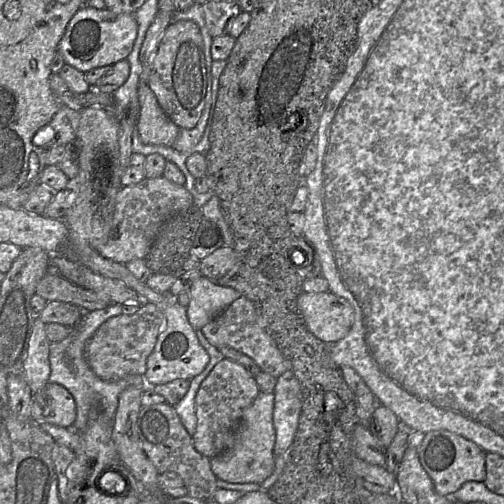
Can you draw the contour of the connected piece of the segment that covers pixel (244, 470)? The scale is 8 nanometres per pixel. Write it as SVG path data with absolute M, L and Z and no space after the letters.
M260 392L253 403L244 410L232 445L210 459L210 466L217 479L229 483L261 484L275 468L274 444L276 439L273 424L274 395Z

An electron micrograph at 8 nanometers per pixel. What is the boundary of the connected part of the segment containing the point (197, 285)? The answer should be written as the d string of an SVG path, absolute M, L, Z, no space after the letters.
M204 276L193 282L189 294L187 317L195 331L200 331L232 302L241 297L235 289L217 285Z

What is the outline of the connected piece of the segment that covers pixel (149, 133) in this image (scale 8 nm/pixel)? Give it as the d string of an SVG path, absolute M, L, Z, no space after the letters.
M140 81L137 95L139 114L136 131L141 141L145 144L173 146L179 128L165 114L146 82Z

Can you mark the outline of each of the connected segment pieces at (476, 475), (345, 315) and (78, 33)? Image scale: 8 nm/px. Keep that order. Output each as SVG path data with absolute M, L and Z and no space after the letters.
M435 430L421 435L415 444L419 460L438 494L451 497L464 483L485 480L486 452L471 440L447 430Z
M302 291L297 305L311 333L328 345L343 339L354 322L354 309L350 302L330 291Z
M83 5L68 22L58 44L58 51L66 64L86 73L92 69L112 66L130 54L138 33L134 14L115 13L106 8Z

